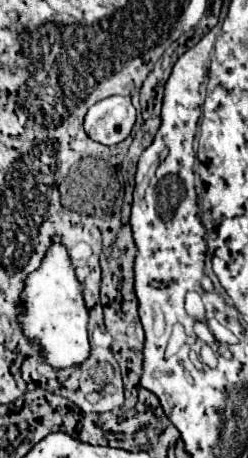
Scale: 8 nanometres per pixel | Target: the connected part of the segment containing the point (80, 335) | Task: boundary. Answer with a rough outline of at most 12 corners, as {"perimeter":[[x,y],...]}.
{"perimeter":[[61,242],[27,274],[17,322],[61,370],[89,358],[89,308]]}

